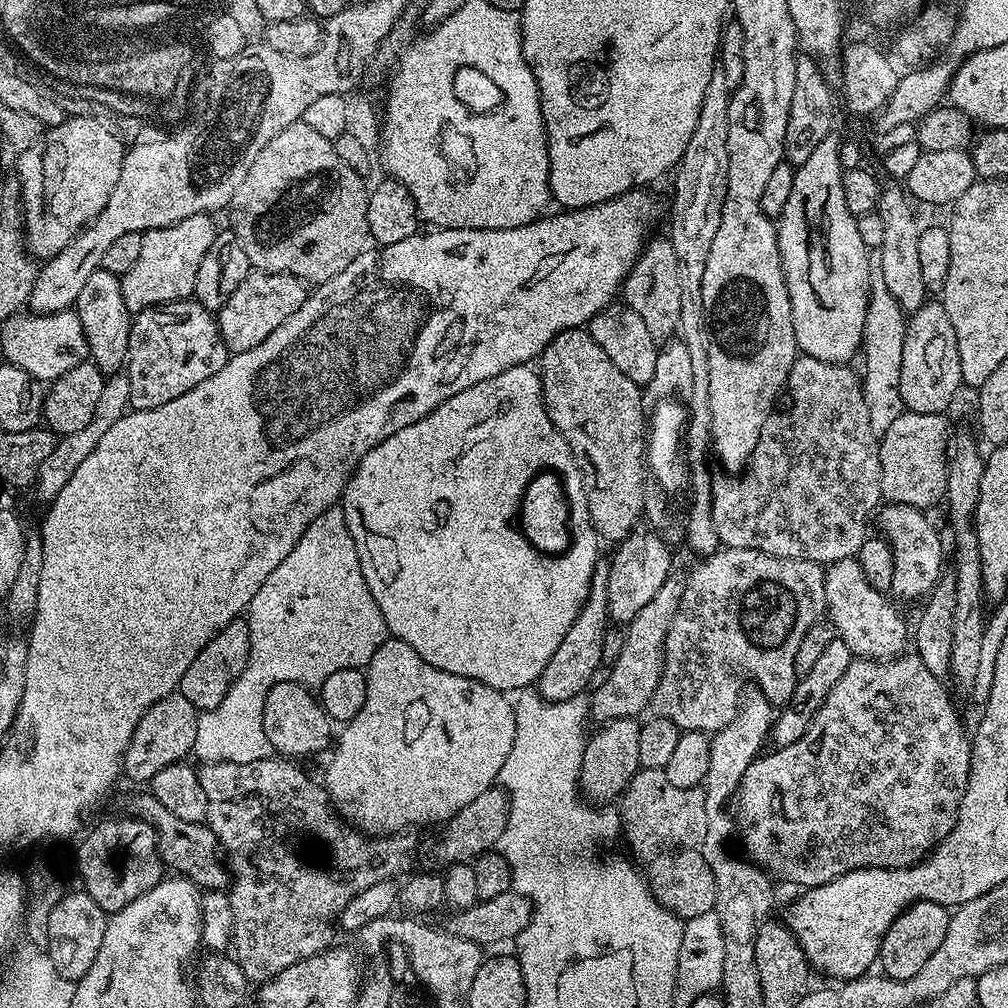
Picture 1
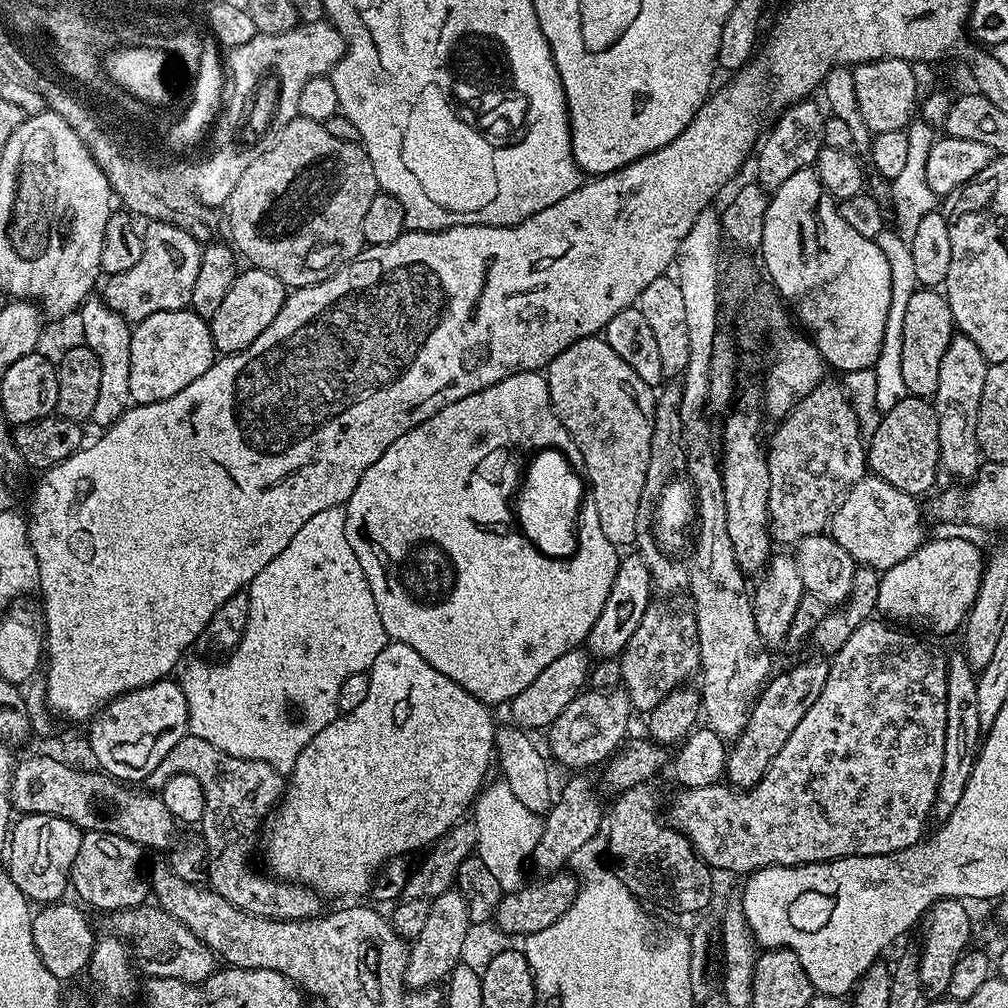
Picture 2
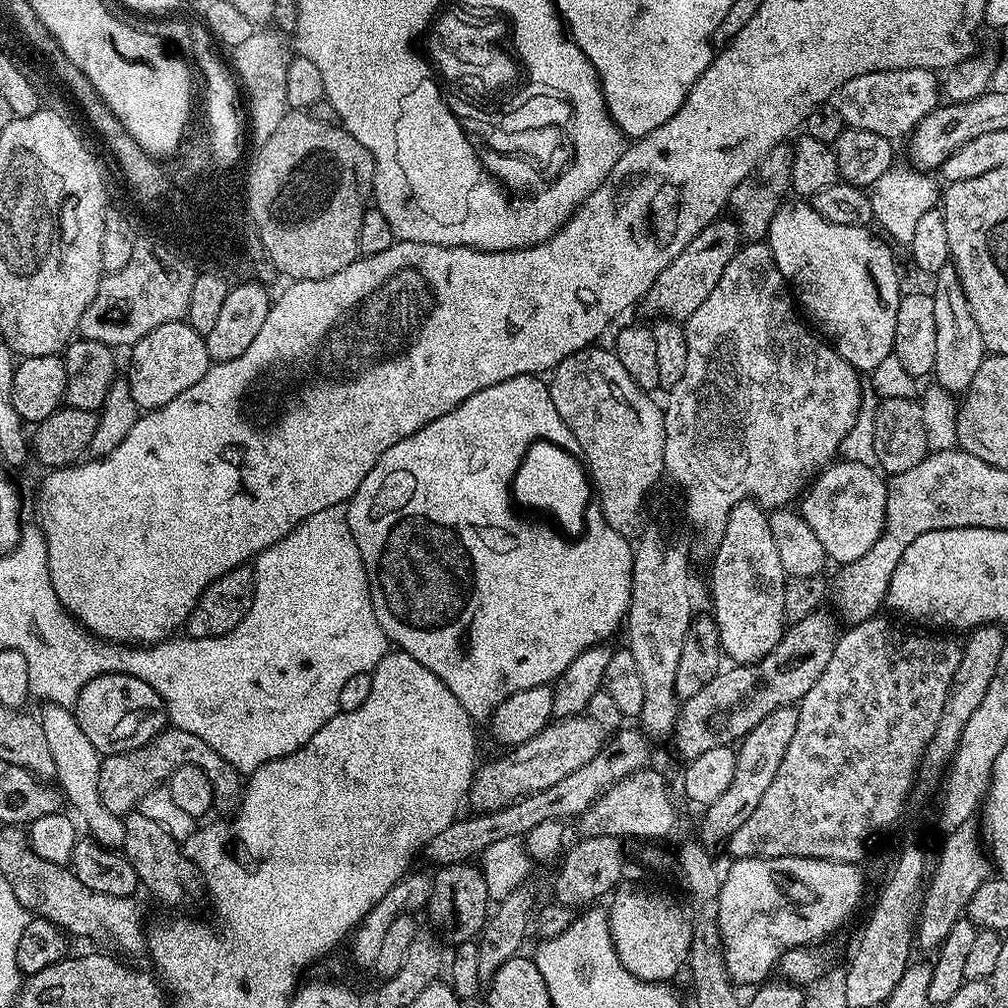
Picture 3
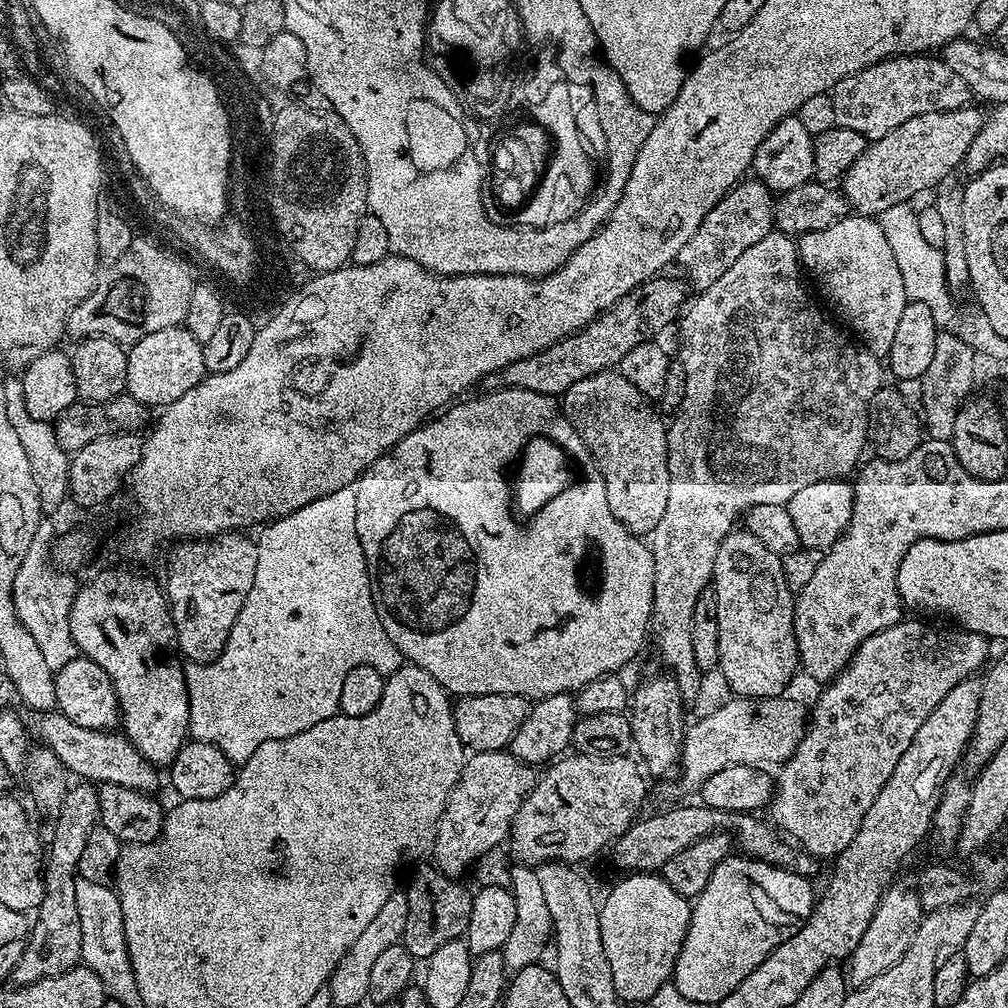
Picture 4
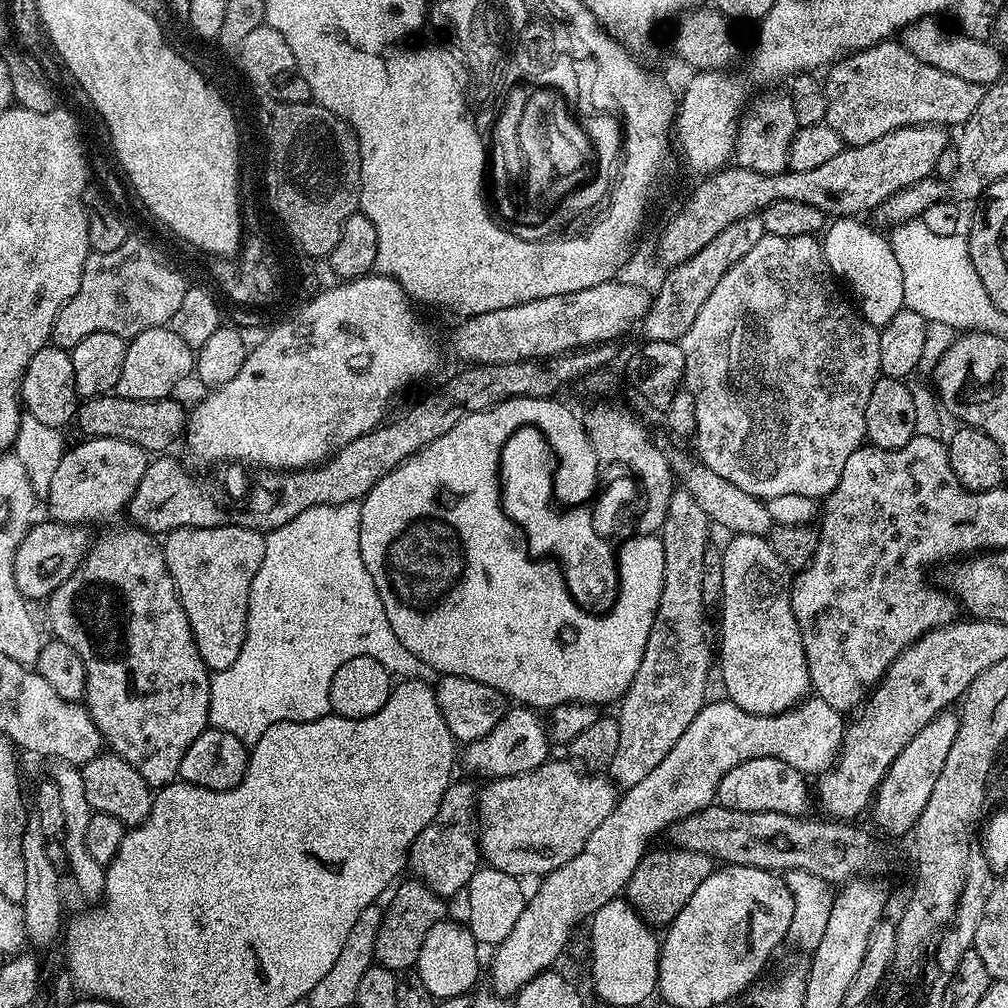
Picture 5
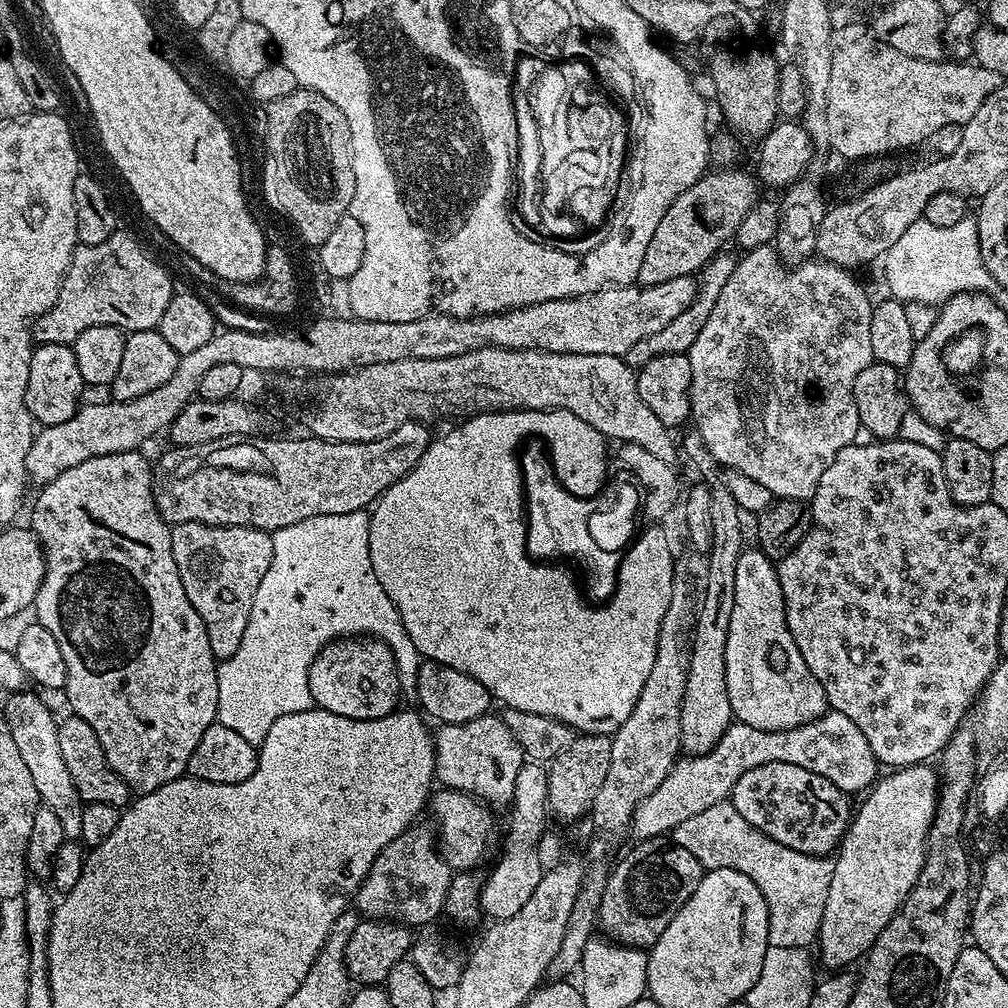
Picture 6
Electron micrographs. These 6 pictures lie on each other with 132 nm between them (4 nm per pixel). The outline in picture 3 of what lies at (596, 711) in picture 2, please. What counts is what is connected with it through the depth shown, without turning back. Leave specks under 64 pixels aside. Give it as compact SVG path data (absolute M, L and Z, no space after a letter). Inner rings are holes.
M587 715L565 716L553 719L551 724L547 724L544 729L530 742L522 742L511 749L509 756L500 756L497 760L492 760L489 764L481 763L477 767L475 776L472 777L472 790L468 793L467 803L473 804L477 813L496 812L499 808L504 808L514 800L520 800L528 796L531 792L541 792L554 782L562 782L562 778L567 778L574 774L574 770L582 770L590 758L594 758L600 753L601 748L606 743L605 729L599 728L594 721L588 719Z

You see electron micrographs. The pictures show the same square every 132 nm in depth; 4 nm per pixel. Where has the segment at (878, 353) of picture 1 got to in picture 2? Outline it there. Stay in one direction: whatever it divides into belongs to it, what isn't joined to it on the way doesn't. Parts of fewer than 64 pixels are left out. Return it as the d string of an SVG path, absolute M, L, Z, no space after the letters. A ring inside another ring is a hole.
M888 226L876 236L875 242L882 254L886 254L886 262L890 262L890 310L886 314L886 334L882 334L882 350L878 354L875 366L875 397L878 410L883 414L894 410L894 406L898 406L902 398L909 396L906 381L902 378L902 321L906 318L906 302L910 302L910 294L916 292L918 285L914 274L911 243L904 240L899 231Z

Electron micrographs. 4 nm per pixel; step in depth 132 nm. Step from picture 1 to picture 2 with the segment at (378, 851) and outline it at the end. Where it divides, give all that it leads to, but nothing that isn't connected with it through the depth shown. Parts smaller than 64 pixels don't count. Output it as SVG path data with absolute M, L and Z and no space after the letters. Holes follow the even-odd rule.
M191 734L184 736L166 758L154 771L150 773L146 784L149 789L158 790L174 774L194 774L202 785L202 794L206 794L206 810L202 814L198 828L204 837L208 847L208 871L207 883L213 892L222 894L226 902L241 908L243 912L249 912L251 916L263 915L277 920L304 920L313 919L320 913L322 898L319 893L300 884L291 882L279 882L271 875L259 872L256 868L248 865L248 859L252 856L252 847L257 847L258 833L263 829L267 819L272 815L275 807L280 802L286 787L286 780L281 773L274 770L266 762L254 762L250 758L234 758L234 754L226 754L226 750L218 750L218 746L210 746L210 742Z

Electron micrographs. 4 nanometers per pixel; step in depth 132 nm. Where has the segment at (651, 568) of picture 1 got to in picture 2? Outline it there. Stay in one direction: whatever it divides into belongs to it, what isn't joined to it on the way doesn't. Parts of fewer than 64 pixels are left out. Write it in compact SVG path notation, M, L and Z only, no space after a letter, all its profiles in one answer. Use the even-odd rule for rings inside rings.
M639 554L625 555L618 566L618 574L614 574L614 586L610 586L610 598L602 606L602 614L598 614L598 622L590 630L586 641L586 652L596 660L615 660L623 652L626 642L634 635L634 630L642 622L642 614L646 614L648 605L653 603L654 589L652 575L646 570L646 562Z

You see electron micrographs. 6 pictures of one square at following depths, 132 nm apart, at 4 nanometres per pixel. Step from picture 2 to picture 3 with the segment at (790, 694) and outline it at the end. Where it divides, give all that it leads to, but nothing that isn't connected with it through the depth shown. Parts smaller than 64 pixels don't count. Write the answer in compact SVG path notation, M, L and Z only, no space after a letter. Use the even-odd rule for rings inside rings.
M798 707L779 708L766 714L766 718L762 718L762 722L758 722L758 726L754 726L754 730L747 732L743 740L739 741L734 762L734 779L718 797L718 802L703 809L704 818L700 822L699 835L709 845L723 845L732 837L734 830L738 830L738 826L742 826L742 822L746 822L750 814L754 814L770 782L774 782L774 774L778 774L778 766L782 766L782 758L786 758L786 746L790 746L797 726Z

